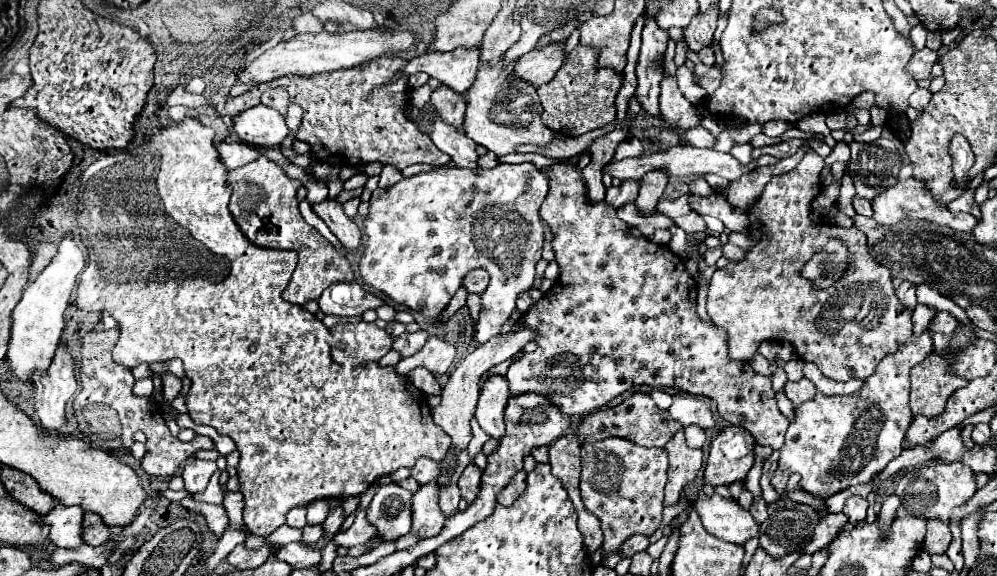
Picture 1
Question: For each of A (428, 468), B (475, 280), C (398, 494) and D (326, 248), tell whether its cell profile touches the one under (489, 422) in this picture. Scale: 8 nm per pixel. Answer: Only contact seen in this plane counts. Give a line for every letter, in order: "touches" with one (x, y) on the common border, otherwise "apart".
A: apart
B: apart
C: apart
D: apart

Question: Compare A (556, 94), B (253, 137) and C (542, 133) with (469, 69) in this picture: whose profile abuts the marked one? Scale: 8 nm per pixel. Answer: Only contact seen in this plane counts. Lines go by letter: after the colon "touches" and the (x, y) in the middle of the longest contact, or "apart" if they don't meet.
A: apart
B: apart
C: touches (474, 78)

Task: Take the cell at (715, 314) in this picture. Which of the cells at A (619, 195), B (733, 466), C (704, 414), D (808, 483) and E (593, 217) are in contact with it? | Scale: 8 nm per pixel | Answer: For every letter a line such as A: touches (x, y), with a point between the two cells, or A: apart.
A: apart
B: apart
C: apart
D: touches (888, 355)
E: touches (726, 343)

